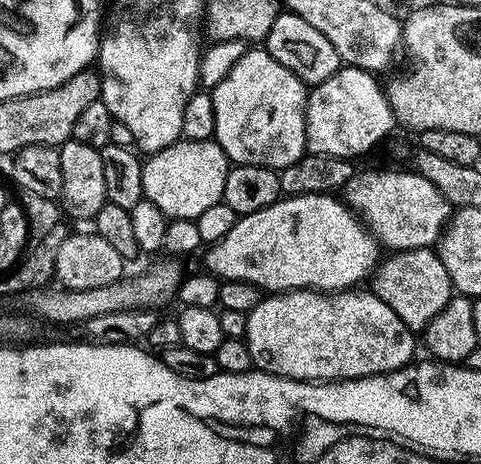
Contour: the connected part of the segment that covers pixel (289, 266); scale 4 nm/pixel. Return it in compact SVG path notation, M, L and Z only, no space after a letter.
M330 194L286 196L265 210L241 216L226 238L207 249L207 271L225 280L244 280L257 284L268 294L291 292L294 288L348 290L373 271L378 262L378 244L346 204Z

